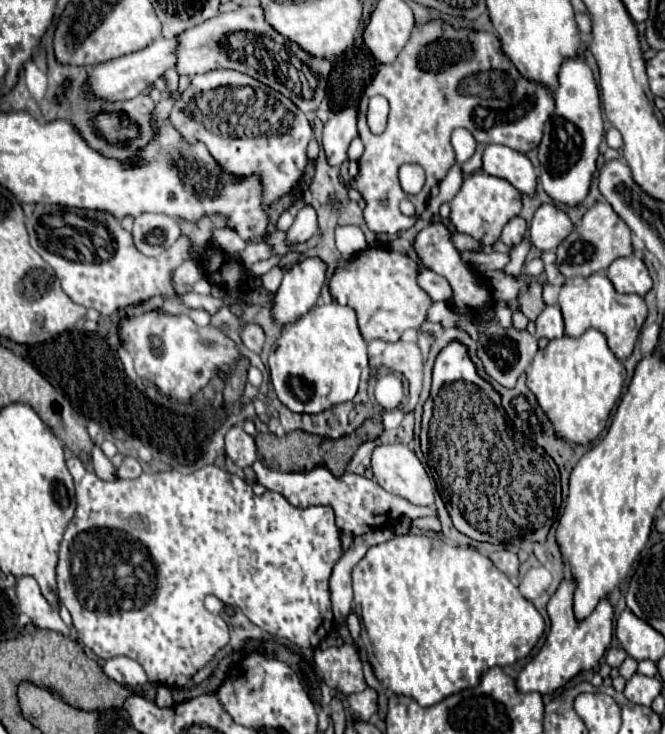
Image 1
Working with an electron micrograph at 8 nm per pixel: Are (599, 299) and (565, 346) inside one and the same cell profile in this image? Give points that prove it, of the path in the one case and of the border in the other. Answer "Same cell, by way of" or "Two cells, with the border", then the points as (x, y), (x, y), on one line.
Two cells, with the border (565, 334), (570, 337), (580, 337), (588, 329), (597, 329), (606, 336), (608, 347), (612, 350), (612, 353), (623, 362)

